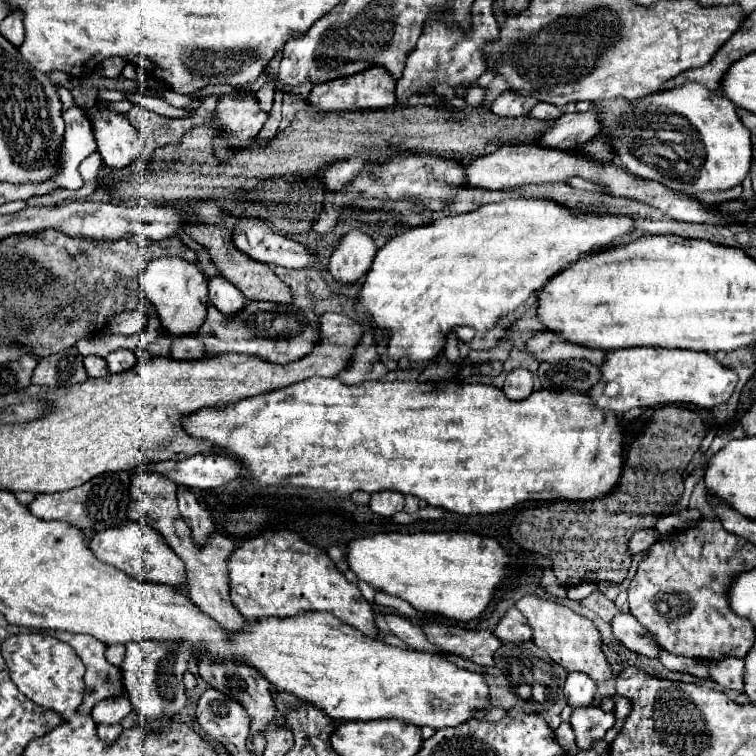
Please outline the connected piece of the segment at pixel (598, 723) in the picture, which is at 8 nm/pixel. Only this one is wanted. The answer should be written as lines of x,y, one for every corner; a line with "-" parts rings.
598,706
574,708
570,724
576,734
578,748
590,748
594,740
604,738
606,730
614,726
614,714
604,712

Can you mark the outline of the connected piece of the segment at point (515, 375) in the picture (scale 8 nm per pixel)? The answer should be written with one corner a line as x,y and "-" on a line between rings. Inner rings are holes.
524,368
512,370
512,374
506,376
506,382
502,386
502,392
508,400
526,400
532,394
532,374

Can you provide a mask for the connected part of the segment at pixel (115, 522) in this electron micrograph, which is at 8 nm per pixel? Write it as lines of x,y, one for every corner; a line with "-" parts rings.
110,472
88,480
82,486
54,492
54,494
38,494
32,504
28,504
30,514
40,520
62,520
78,530
92,528
92,530
106,530
114,526
122,526
128,520
128,506
130,506
130,482
132,476
128,472

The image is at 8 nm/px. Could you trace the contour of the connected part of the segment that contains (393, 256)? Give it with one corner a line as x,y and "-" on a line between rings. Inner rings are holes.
520,196
482,204
472,212
442,216
430,224
414,226
388,240
376,252
372,270
366,272
366,280
358,298
354,300
354,308
360,322
372,320
378,330
388,332
386,354
390,360
436,360
444,352
448,334
454,328
470,326
476,332
496,328
500,318
516,310
530,294
540,292
544,282
562,268
596,248
606,248
614,240
630,236
632,232
634,218
628,214
614,216
600,212
576,212
550,198

